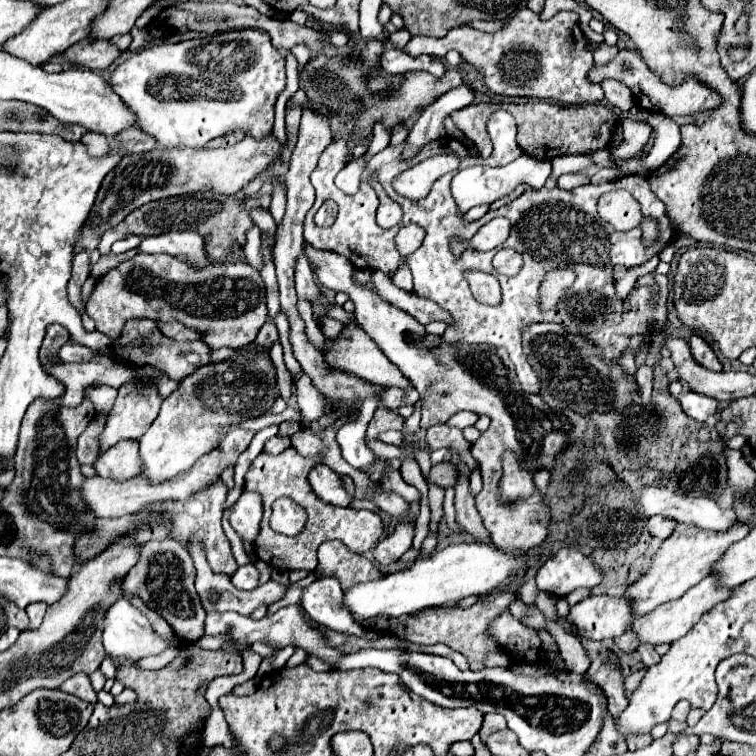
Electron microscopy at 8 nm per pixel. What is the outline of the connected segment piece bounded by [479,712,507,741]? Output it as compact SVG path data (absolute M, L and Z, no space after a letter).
M491 712L491 714L484 715L483 723L479 730L481 740L485 740L489 734L493 734L497 730L503 730L503 728L507 728L507 720L501 714Z

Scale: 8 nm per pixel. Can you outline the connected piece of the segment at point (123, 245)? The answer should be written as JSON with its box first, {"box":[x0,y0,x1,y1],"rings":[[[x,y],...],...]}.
{"box":[111,234,145,254],"rings":[[[129,234],[129,236],[121,238],[121,240],[117,240],[117,242],[115,242],[113,246],[111,246],[111,252],[115,252],[115,254],[123,254],[123,252],[127,252],[127,250],[131,250],[131,248],[139,246],[143,238],[145,238],[145,236],[137,236],[137,234]]]}

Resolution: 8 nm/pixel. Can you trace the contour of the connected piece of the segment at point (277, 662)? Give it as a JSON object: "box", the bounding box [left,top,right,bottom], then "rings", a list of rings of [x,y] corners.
{"box":[271,646,295,670],"rings":[[[287,646],[277,652],[271,661],[271,667],[273,670],[281,670],[290,658],[292,656],[293,652],[295,651],[295,647],[293,646]]]}

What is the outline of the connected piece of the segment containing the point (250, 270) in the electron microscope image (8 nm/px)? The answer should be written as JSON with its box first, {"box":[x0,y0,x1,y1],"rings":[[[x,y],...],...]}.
{"box":[85,254,269,348],"rings":[[[137,254],[135,258],[119,264],[117,268],[109,270],[103,278],[99,278],[93,286],[93,292],[85,304],[87,314],[95,320],[95,330],[103,332],[109,338],[117,338],[125,320],[129,318],[161,318],[161,320],[179,320],[205,332],[205,344],[209,348],[243,348],[249,346],[259,326],[269,320],[267,302],[265,302],[265,286],[261,284],[259,272],[251,264],[207,264],[205,268],[193,268],[169,254]]]}

